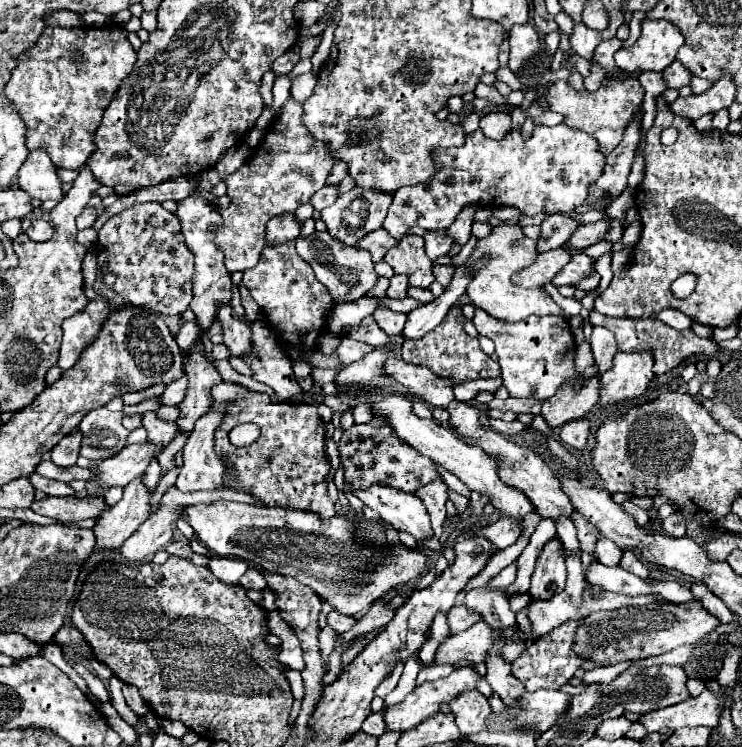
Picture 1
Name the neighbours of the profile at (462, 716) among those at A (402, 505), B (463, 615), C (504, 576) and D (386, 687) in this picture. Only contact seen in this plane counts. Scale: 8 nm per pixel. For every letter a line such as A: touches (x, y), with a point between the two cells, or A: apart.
A: apart
B: apart
C: apart
D: apart

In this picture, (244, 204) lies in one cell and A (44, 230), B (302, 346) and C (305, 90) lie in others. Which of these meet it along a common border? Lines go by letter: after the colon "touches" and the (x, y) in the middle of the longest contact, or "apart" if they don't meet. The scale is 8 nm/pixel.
A: apart
B: touches (258, 259)
C: touches (295, 98)

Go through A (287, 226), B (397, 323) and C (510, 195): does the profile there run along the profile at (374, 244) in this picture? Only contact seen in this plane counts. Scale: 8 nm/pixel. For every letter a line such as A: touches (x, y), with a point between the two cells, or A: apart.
A: apart
B: apart
C: touches (390, 234)

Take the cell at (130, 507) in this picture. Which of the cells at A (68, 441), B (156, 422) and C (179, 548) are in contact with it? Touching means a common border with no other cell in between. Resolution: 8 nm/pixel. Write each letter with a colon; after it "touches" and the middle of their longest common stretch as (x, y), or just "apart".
A: apart
B: apart
C: apart

